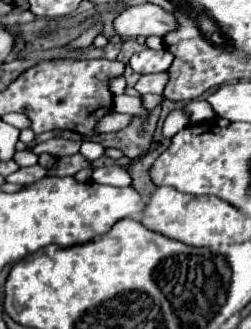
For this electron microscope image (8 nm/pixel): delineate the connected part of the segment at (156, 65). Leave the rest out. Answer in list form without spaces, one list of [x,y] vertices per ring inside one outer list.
[[[145,48],[137,54],[133,54],[129,64],[131,64],[133,72],[137,72],[137,74],[151,74],[151,72],[167,72],[171,62],[173,62],[173,54],[167,48],[161,48],[161,50]]]

